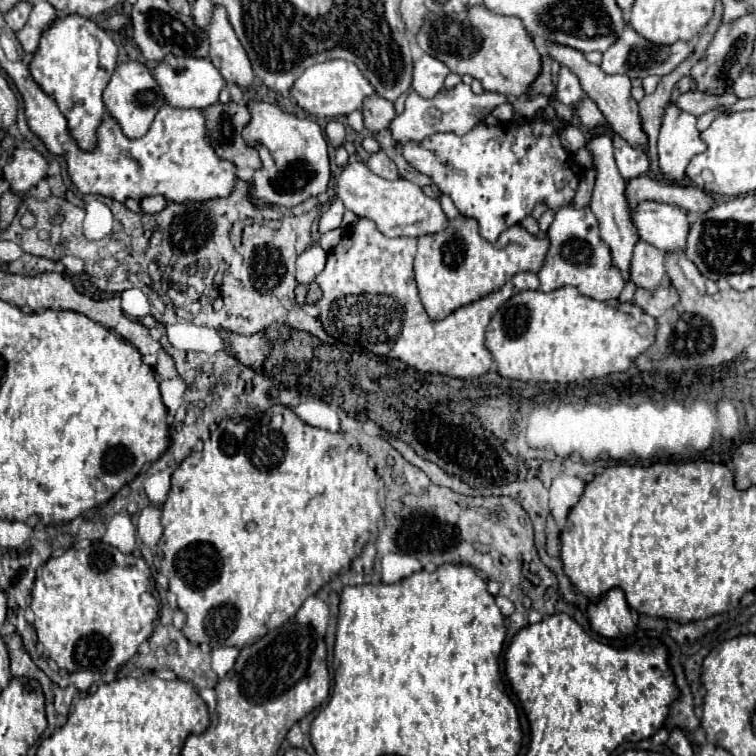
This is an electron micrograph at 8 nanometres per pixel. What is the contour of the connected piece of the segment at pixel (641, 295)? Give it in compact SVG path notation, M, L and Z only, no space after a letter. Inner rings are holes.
M661 285L659 291L643 291L643 289L637 289L633 303L635 303L643 313L647 313L647 315L651 315L651 317L657 319L657 317L661 317L667 309L673 309L673 305L675 305L677 301L679 301L679 297L677 297L675 289Z

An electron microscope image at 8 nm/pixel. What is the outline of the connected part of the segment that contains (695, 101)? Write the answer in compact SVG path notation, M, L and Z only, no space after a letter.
M683 93L683 95L675 95L671 99L673 105L677 105L679 109L699 117L705 111L719 107L719 105L733 105L737 101L735 95L721 95L721 97L713 97L713 95L699 95L699 93Z

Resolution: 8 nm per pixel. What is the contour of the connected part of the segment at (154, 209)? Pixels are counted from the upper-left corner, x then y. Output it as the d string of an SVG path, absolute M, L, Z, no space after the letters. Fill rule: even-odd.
M147 197L147 199L143 199L141 201L141 209L143 209L143 213L159 213L159 211L163 211L165 207L169 205L169 201L165 199L165 197Z

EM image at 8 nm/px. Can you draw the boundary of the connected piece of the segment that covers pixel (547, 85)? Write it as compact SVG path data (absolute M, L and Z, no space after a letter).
M543 55L543 71L541 71L539 79L533 83L529 95L535 95L539 91L543 91L547 95L551 95L555 91L555 87L551 85L551 59L547 59L547 55Z

